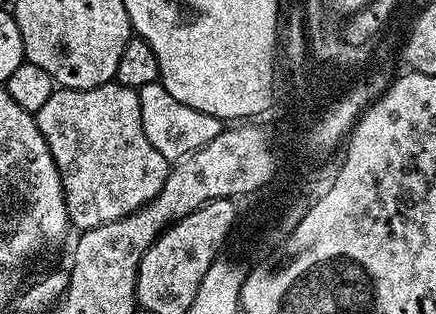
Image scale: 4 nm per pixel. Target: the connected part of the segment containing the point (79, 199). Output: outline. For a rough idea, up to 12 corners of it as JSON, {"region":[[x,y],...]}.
{"region":[[53,90],[34,114],[73,228],[149,203],[170,160],[139,91]]}

